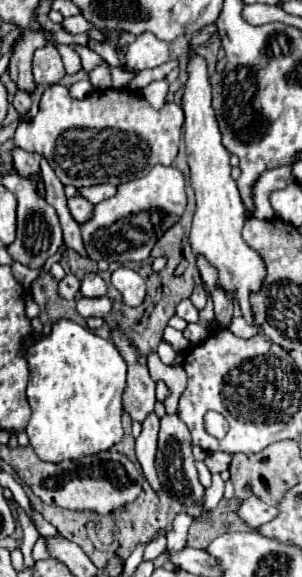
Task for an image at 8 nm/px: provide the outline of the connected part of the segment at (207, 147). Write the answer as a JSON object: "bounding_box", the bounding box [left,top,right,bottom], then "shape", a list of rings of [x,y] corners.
{"bounding_box":[182,53,266,325],"shape":[[[196,53],[190,55],[182,109],[186,117],[184,141],[190,165],[190,183],[196,193],[196,213],[190,231],[190,245],[196,255],[202,255],[218,271],[218,285],[236,297],[242,317],[250,325],[254,325],[250,293],[262,289],[262,281],[266,279],[266,265],[258,251],[250,249],[242,239],[242,227],[248,219],[248,213],[240,199],[236,181],[230,177],[230,153],[222,145],[222,135],[212,111],[212,89],[208,81],[206,61]]]}

